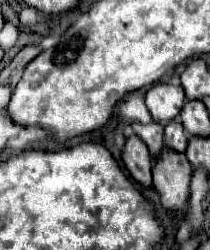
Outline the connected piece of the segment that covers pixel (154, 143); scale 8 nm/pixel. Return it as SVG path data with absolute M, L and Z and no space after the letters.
M134 122L132 130L134 130L136 136L140 136L144 140L150 154L156 158L158 152L162 150L162 146L164 146L164 126L158 124L158 122L150 122L150 124Z

